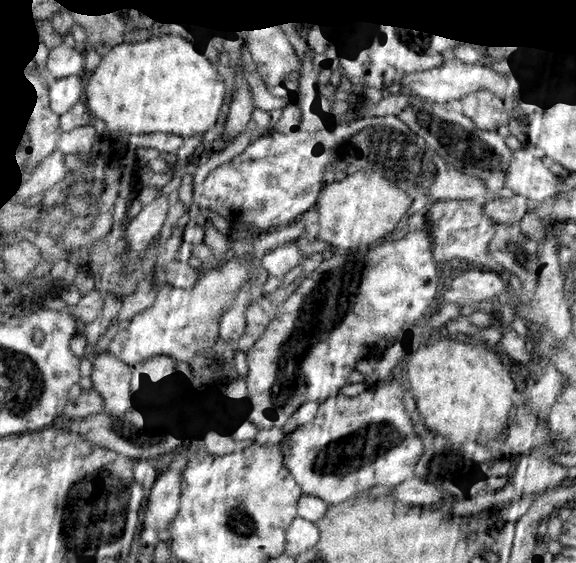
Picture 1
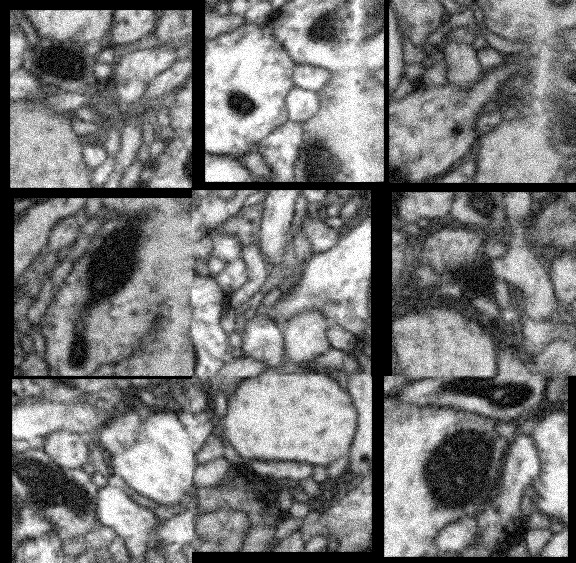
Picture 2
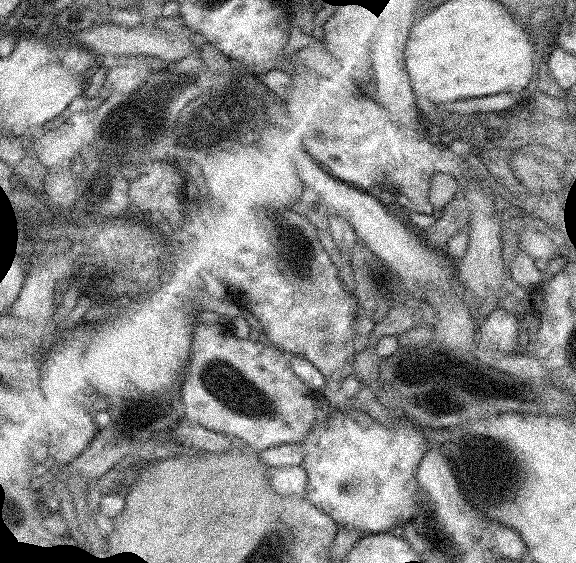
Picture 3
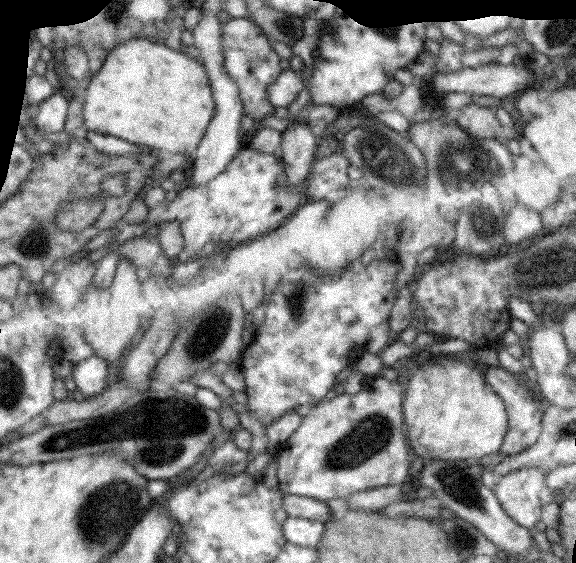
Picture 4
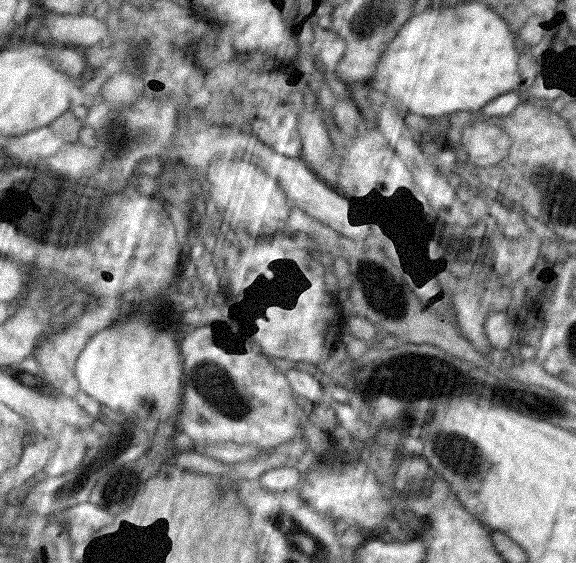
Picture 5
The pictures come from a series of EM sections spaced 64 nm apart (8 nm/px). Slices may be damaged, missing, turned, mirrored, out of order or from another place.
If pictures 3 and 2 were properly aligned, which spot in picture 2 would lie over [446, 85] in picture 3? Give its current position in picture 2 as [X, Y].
[316, 449]

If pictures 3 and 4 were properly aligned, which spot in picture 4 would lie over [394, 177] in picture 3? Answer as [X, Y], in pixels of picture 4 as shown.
[217, 225]

